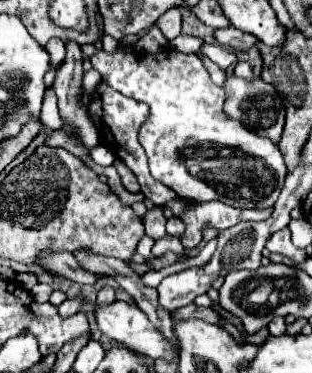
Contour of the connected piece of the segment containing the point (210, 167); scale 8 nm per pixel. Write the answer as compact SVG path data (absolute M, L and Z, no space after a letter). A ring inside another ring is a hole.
M174 48L158 54L138 54L138 52L104 52L100 50L90 58L92 68L100 72L102 80L114 90L134 100L146 102L150 106L150 118L140 128L140 144L146 150L150 174L176 190L182 198L194 198L198 202L220 200L236 208L270 208L274 206L282 182L286 176L286 164L278 144L270 138L250 132L242 122L230 120L224 110L224 90L210 80L208 70L196 54L182 54Z

